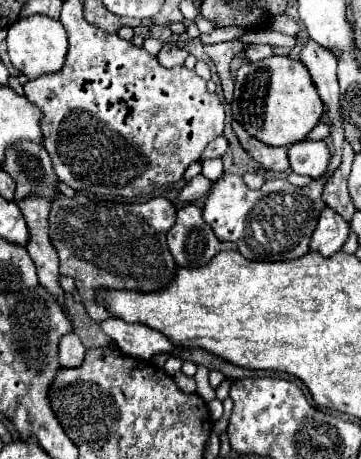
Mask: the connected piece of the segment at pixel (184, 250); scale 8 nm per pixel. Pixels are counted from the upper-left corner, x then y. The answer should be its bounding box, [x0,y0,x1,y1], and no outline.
[167,204,233,266]

